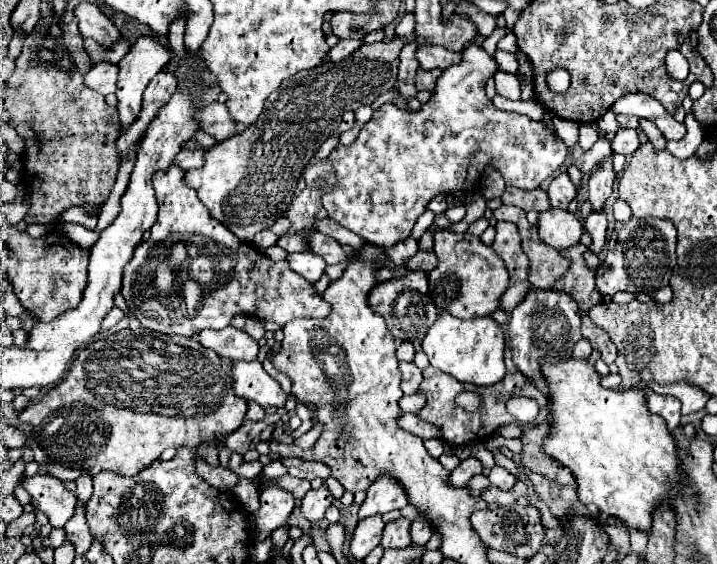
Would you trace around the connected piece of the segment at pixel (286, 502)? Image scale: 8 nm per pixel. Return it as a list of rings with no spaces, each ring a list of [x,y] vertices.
[[[267,487],[261,491],[261,507],[251,515],[253,541],[265,541],[279,527],[289,525],[289,515],[295,507],[291,493],[279,487]]]

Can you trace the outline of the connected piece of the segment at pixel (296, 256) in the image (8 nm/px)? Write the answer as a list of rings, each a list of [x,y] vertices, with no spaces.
[[[303,251],[303,253],[289,253],[287,261],[291,263],[291,269],[295,269],[295,273],[299,273],[301,277],[305,277],[307,281],[315,283],[321,279],[321,275],[325,273],[327,263],[323,261],[323,257]]]

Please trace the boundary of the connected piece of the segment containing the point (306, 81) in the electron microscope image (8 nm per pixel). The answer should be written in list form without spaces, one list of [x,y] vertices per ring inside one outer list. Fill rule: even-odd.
[[[395,37],[391,41],[381,43],[363,43],[355,53],[345,57],[339,63],[323,63],[307,73],[297,73],[283,81],[281,89],[271,93],[265,101],[265,109],[259,121],[239,135],[233,135],[205,153],[205,163],[201,169],[191,169],[185,173],[185,181],[191,189],[197,191],[203,205],[209,209],[211,217],[223,223],[231,233],[235,233],[241,241],[251,243],[253,235],[273,227],[273,223],[287,211],[287,205],[295,193],[297,181],[311,161],[313,153],[319,145],[337,131],[341,115],[345,111],[355,111],[359,105],[371,105],[381,93],[389,91],[397,81],[397,67],[399,67],[399,53],[405,41]]]

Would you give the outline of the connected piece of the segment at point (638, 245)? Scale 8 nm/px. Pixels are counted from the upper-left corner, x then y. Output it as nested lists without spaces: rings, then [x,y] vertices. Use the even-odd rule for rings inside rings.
[[[631,217],[627,223],[617,221],[607,243],[607,257],[605,257],[607,269],[597,271],[597,291],[601,295],[613,297],[617,291],[651,293],[655,289],[667,287],[673,267],[677,265],[675,235],[677,235],[675,225],[667,219]]]

